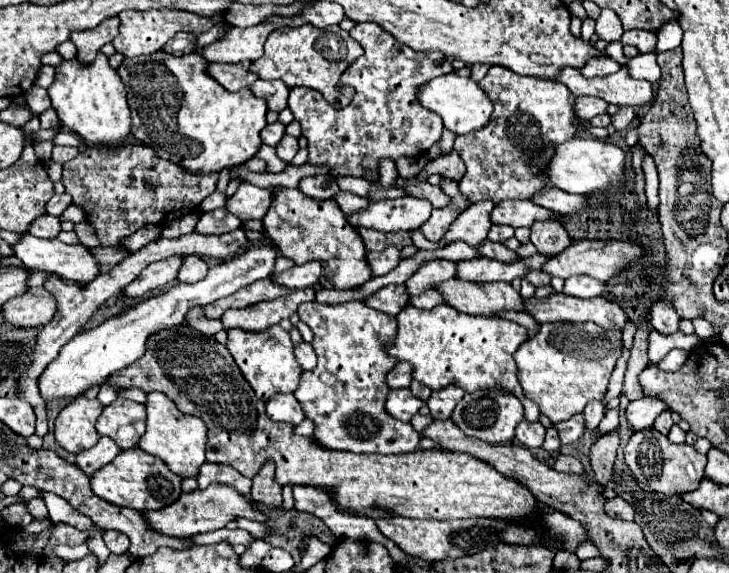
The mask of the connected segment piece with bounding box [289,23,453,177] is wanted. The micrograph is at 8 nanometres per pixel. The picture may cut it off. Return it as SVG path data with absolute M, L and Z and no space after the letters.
M357 23L349 35L365 51L341 75L341 87L351 85L355 89L355 97L349 105L337 109L311 87L293 87L289 93L289 109L301 123L301 135L309 141L307 163L329 167L331 177L365 177L367 171L379 169L381 159L397 161L399 157L419 157L437 143L443 121L417 103L415 87L427 79L453 71L451 63L439 51L417 53L397 43L393 35L381 31L375 23Z

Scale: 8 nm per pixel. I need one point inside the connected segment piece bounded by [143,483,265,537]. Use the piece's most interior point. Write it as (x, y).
(199, 511)

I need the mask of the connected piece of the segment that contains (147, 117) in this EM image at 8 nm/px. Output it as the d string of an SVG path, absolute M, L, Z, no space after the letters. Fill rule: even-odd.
M157 51L149 57L145 63L131 63L125 59L121 67L117 69L125 89L127 89L127 99L131 105L131 119L133 119L133 135L143 143L155 149L159 157L171 159L179 167L183 167L189 173L213 173L221 171L225 167L235 167L243 165L247 159L251 159L259 145L259 133L267 125L265 113L267 113L267 103L265 99L255 97L249 89L243 89L243 93L229 93L213 77L207 75L205 67L209 67L209 61L195 53L173 57L165 51Z

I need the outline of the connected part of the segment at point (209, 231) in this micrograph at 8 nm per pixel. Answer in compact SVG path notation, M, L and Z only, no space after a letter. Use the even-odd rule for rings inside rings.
M221 207L215 211L203 213L197 227L195 227L195 233L199 233L199 235L223 235L223 233L235 231L237 227L241 227L241 221L233 213L229 213L225 207Z

